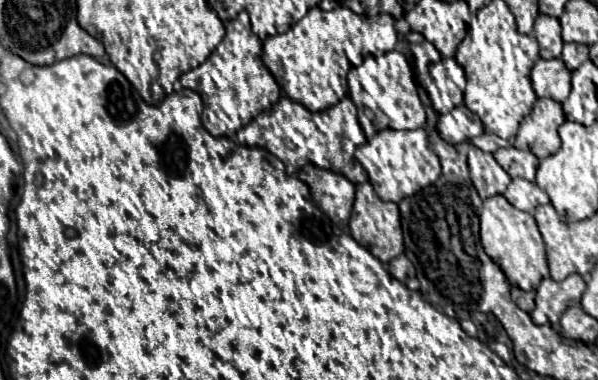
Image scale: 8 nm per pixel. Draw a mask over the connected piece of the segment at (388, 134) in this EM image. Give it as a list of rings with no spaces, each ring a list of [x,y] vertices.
[[[425,128],[411,132],[381,130],[369,142],[355,150],[355,158],[367,170],[369,182],[381,200],[399,202],[405,196],[413,196],[417,190],[433,184],[441,174],[441,160],[433,150],[429,134]]]

